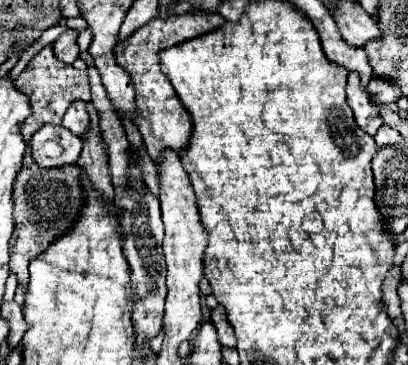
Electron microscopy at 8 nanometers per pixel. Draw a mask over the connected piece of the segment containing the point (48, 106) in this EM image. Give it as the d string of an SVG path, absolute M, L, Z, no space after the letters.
M44 46L24 68L24 72L16 78L16 88L22 88L32 100L32 116L24 122L24 140L28 144L32 132L36 128L42 128L44 124L60 124L64 112L68 110L68 104L72 100L90 100L90 82L88 72L76 70L72 64L64 64L62 60L56 60L52 46Z

